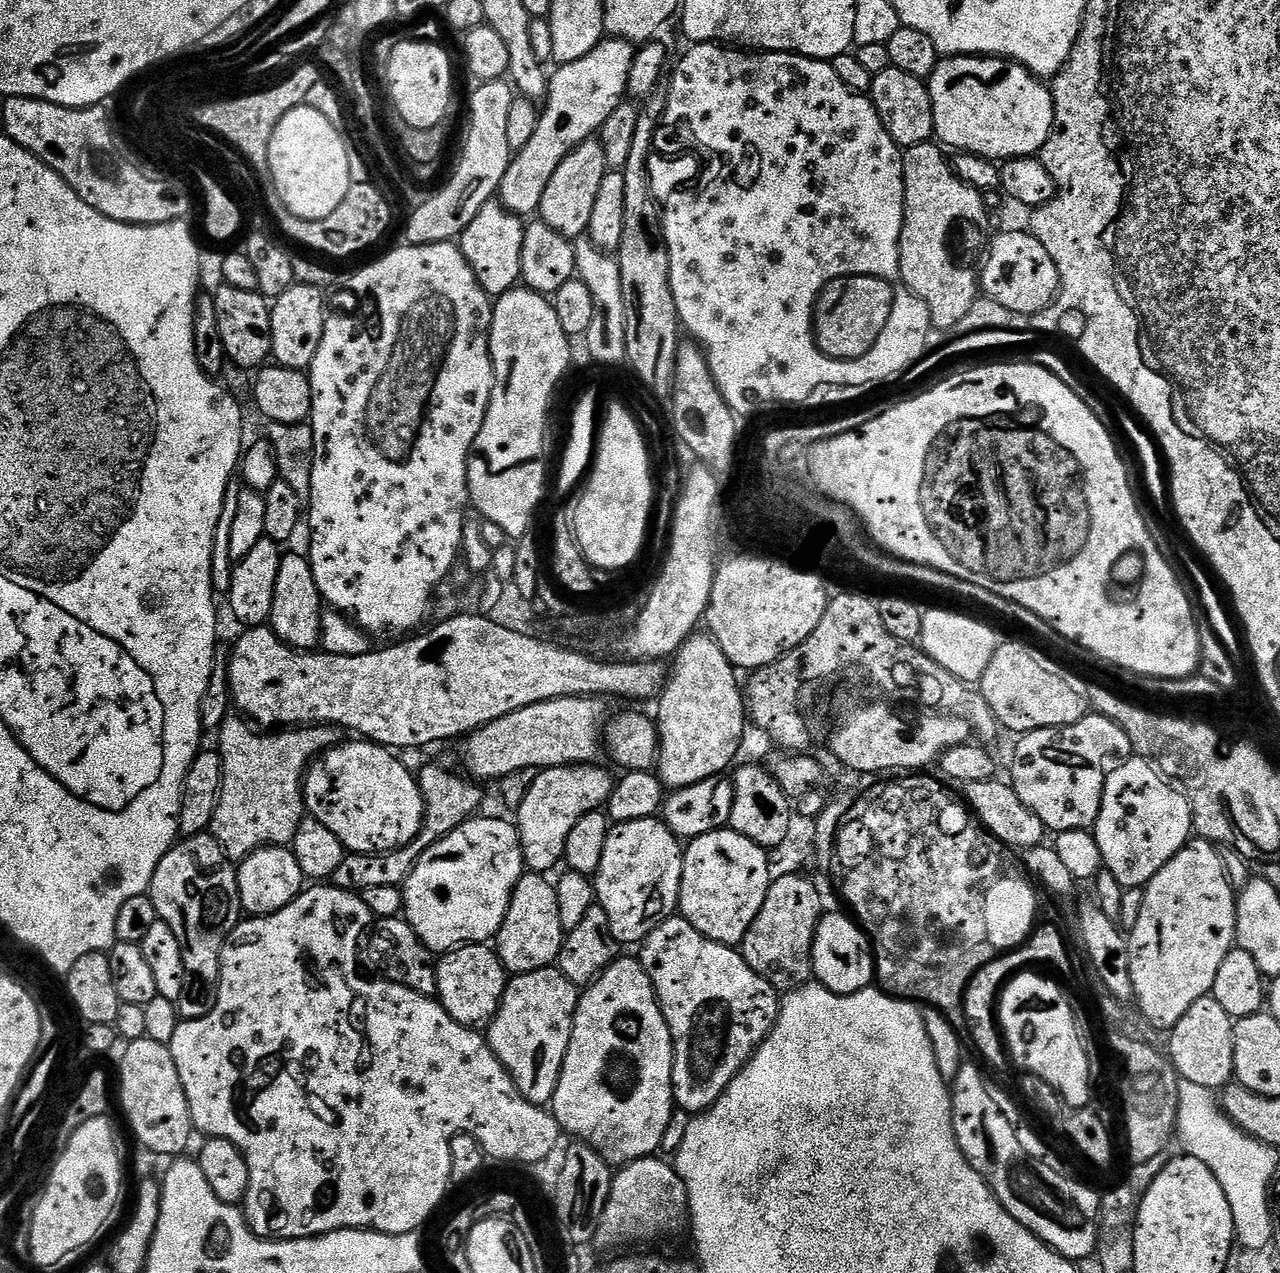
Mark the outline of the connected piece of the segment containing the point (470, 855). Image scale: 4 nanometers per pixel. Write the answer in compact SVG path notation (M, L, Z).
M476 814L422 854L402 885L403 919L434 954L451 952L462 944L491 941L525 872L517 825Z

